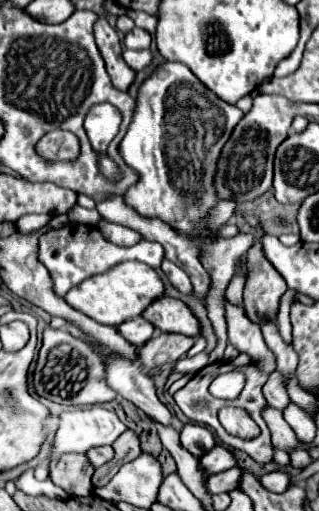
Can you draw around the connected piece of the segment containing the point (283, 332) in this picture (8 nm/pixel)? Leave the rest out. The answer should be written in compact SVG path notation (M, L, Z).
M288 289L281 298L280 306L276 315L276 323L279 329L279 333L286 341L286 343L292 345L292 326L290 322L290 307L295 297L296 291Z

